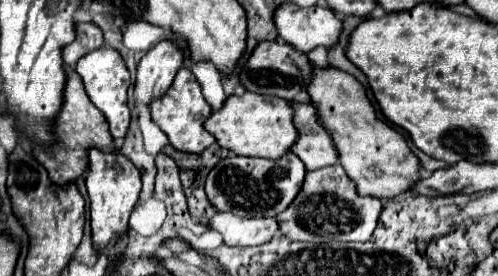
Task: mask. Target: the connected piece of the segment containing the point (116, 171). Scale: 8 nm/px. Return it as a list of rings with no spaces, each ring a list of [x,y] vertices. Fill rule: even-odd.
[[[98,148],[88,150],[88,174],[86,188],[90,196],[90,222],[92,222],[92,240],[98,250],[106,248],[112,238],[120,238],[128,232],[128,218],[138,202],[140,194],[140,172],[120,150],[100,152]]]

